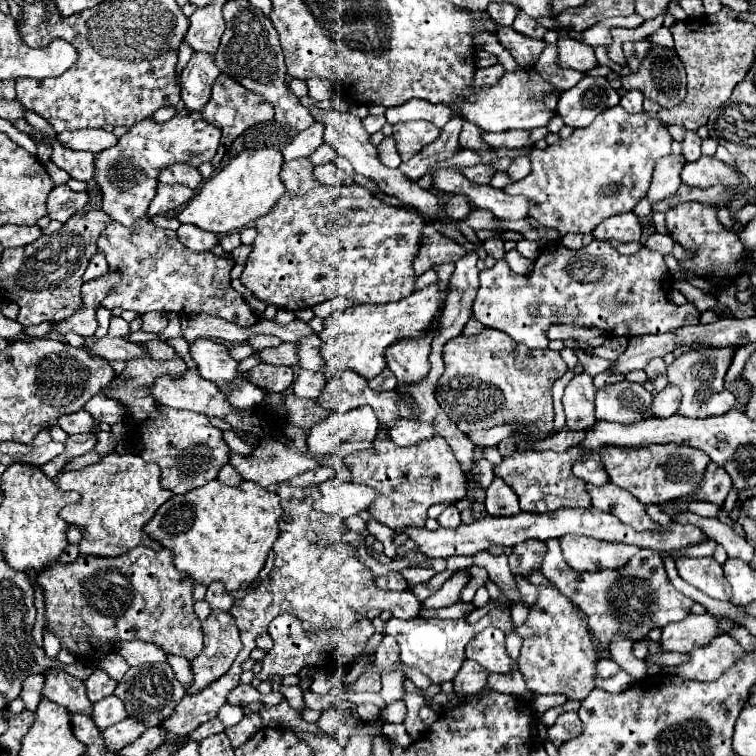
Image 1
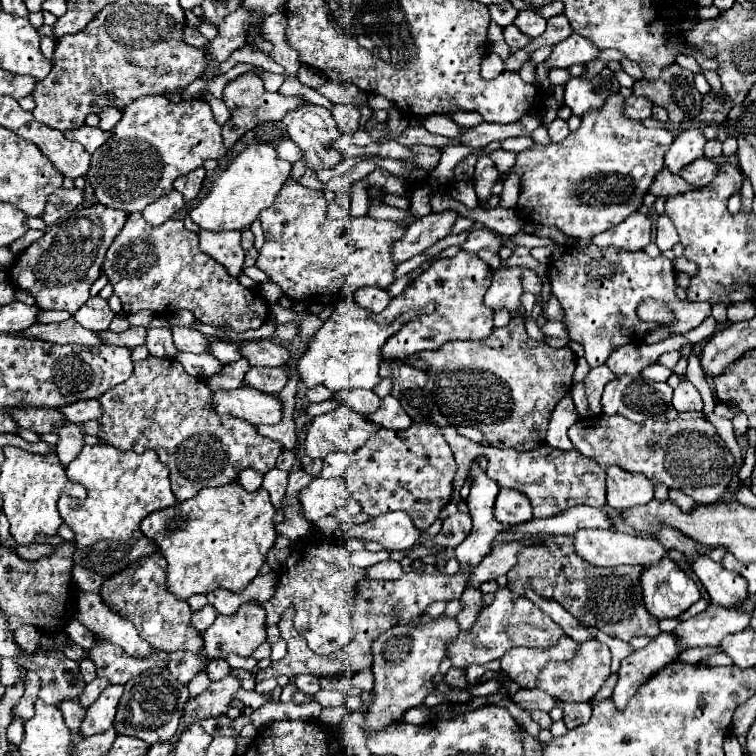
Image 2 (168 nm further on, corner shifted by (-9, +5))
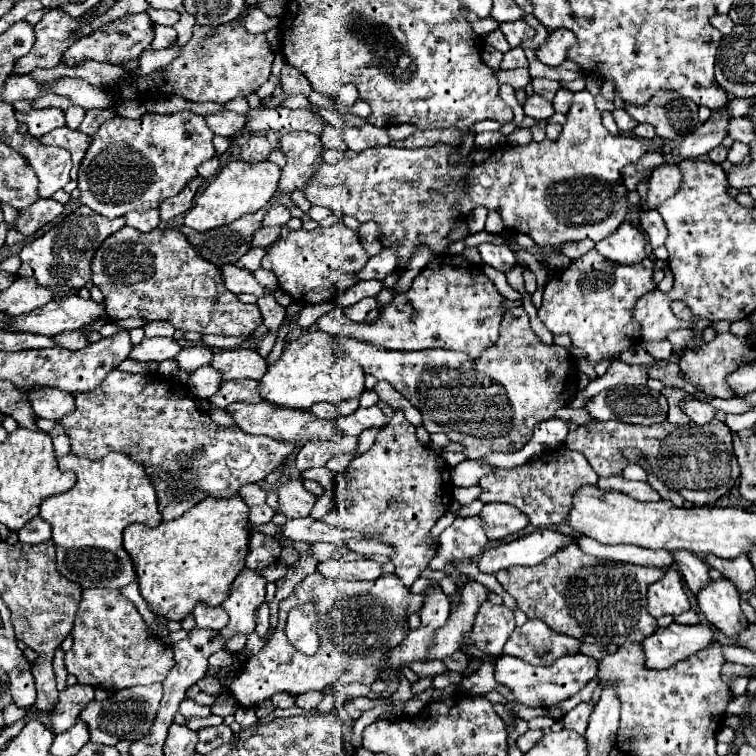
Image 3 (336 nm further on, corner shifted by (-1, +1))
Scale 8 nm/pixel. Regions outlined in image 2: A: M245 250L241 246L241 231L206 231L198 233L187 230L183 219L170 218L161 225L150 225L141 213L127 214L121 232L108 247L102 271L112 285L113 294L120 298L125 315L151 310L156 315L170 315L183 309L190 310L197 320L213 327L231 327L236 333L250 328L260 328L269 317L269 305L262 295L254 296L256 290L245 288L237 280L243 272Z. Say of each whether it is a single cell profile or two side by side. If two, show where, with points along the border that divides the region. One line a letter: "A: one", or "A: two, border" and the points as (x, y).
A: two, border (197, 233), (198, 247), (213, 257), (231, 275), (236, 277)

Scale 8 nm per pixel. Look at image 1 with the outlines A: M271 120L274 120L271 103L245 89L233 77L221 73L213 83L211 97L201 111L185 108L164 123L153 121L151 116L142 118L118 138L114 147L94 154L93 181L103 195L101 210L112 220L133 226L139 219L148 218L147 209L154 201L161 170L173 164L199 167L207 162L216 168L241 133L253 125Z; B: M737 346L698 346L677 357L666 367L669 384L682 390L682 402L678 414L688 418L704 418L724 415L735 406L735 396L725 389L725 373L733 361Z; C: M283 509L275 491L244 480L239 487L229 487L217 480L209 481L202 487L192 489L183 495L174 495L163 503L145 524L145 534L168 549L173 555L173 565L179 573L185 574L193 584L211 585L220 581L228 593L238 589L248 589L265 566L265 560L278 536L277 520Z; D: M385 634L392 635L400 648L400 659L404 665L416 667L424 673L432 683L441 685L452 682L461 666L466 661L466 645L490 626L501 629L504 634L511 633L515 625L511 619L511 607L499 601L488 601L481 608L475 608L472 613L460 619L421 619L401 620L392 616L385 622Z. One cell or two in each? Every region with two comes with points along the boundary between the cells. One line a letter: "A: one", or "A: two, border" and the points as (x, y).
A: two, border (201, 111), (201, 115), (219, 129), (218, 147), (210, 161)
B: one
C: one
D: one

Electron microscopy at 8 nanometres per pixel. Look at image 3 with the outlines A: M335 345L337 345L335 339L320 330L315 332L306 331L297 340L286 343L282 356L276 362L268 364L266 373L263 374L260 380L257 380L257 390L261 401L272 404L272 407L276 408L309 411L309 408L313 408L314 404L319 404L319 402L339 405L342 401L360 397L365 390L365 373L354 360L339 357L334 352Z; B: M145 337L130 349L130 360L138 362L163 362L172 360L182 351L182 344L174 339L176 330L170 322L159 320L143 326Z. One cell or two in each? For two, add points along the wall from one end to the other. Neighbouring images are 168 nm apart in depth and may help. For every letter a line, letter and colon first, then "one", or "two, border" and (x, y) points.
A: one
B: two, border (145, 337), (164, 336), (173, 339)

